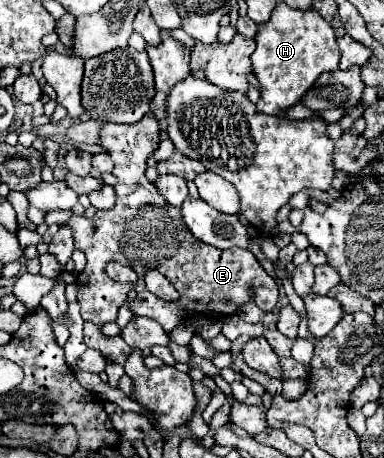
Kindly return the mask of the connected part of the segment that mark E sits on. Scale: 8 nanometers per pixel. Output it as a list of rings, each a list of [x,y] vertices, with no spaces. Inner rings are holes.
[[[149,111],[145,119],[131,125],[105,123],[99,131],[99,145],[113,157],[115,183],[115,207],[111,211],[97,211],[93,219],[73,215],[67,225],[73,229],[75,247],[87,255],[85,269],[77,275],[77,303],[81,305],[81,317],[95,325],[105,325],[117,319],[119,307],[127,301],[127,291],[135,289],[137,299],[129,303],[133,315],[145,315],[171,333],[187,317],[205,315],[211,321],[237,315],[245,303],[253,300],[257,307],[269,312],[275,307],[279,297],[279,287],[271,275],[259,265],[249,249],[229,249],[221,251],[209,247],[193,237],[181,219],[181,209],[169,205],[155,185],[145,177],[147,159],[159,147],[161,127],[155,115]],[[109,261],[119,261],[129,265],[137,275],[137,283],[117,283],[107,277],[105,265]],[[157,269],[165,275],[171,285],[179,291],[181,299],[177,303],[167,303],[145,287],[145,273]],[[247,287],[255,287],[255,295],[247,293]]]

